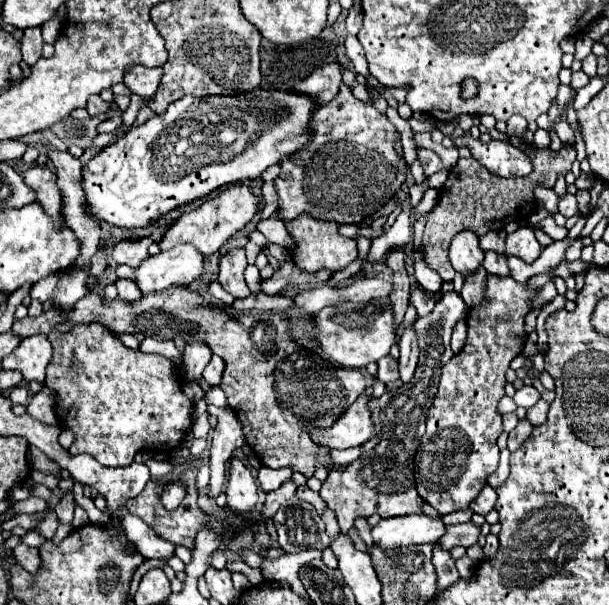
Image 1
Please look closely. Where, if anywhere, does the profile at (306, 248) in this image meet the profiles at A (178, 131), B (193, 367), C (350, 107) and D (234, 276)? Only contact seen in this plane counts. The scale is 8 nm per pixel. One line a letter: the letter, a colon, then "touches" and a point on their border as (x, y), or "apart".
A: apart
B: apart
C: touches (313, 218)
D: apart

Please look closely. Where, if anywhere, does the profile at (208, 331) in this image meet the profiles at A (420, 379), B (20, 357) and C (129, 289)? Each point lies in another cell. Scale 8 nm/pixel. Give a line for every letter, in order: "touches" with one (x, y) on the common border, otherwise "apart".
A: touches (339, 470)
B: touches (36, 334)
C: touches (130, 301)

